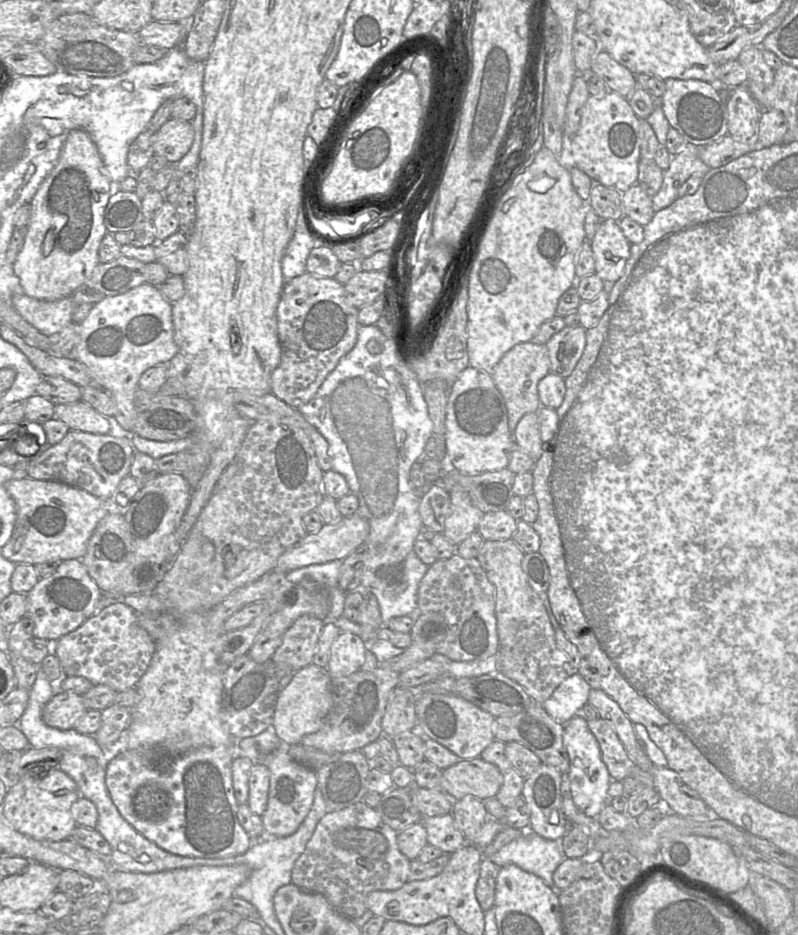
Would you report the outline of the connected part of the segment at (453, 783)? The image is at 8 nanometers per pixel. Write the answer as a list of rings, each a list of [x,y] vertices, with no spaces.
[[[476,757],[443,770],[441,785],[453,801],[467,795],[486,800],[497,795],[502,785],[502,775],[494,764]]]

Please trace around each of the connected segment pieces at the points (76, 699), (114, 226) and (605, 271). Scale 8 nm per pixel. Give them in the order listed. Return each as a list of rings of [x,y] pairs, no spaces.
[[[57,690],[42,710],[42,720],[50,727],[60,730],[74,728],[87,708],[82,695],[73,691]]]
[[[115,187],[104,213],[107,233],[130,232],[143,221],[141,201],[134,192],[125,192]]]
[[[603,219],[591,240],[595,260],[595,274],[603,282],[616,282],[624,273],[630,257],[631,243],[625,237],[619,222]]]

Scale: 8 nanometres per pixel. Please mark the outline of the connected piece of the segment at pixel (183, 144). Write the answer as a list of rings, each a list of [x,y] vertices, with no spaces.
[[[169,118],[154,133],[154,153],[165,157],[170,164],[177,164],[190,150],[195,131],[191,122]]]

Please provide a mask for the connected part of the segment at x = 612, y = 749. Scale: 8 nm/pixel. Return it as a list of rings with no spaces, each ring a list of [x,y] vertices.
[[[602,719],[589,720],[588,727],[596,737],[603,762],[612,780],[622,781],[631,773],[636,764],[630,759],[612,725]]]

